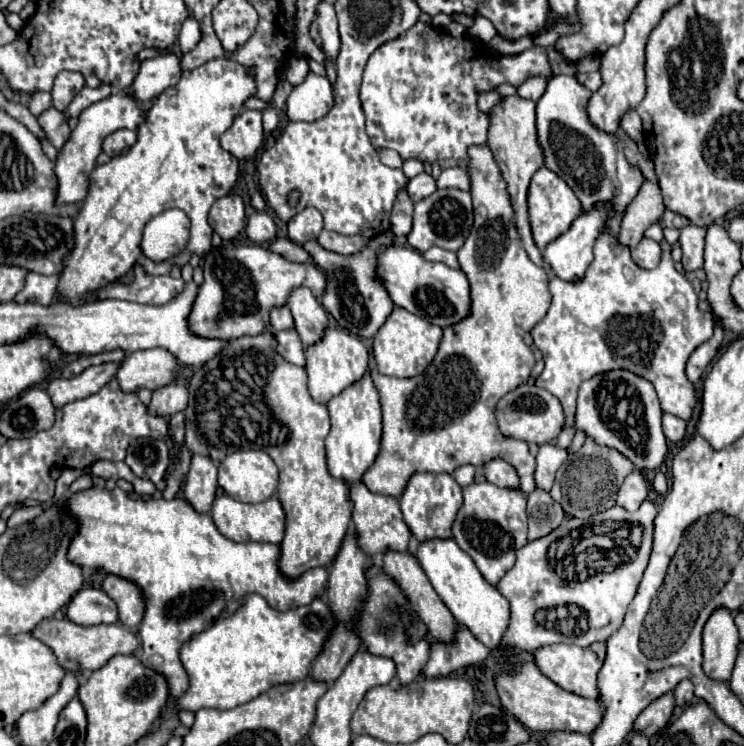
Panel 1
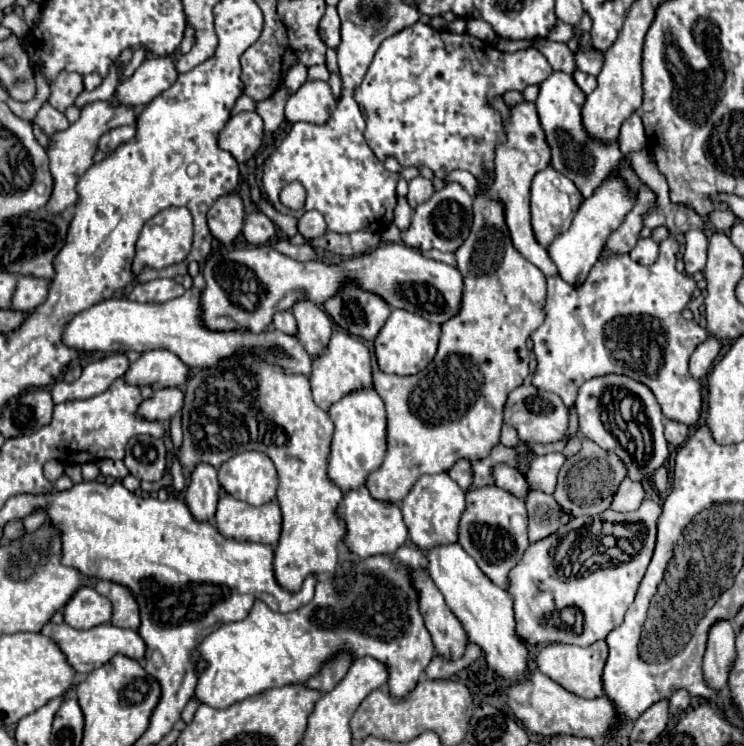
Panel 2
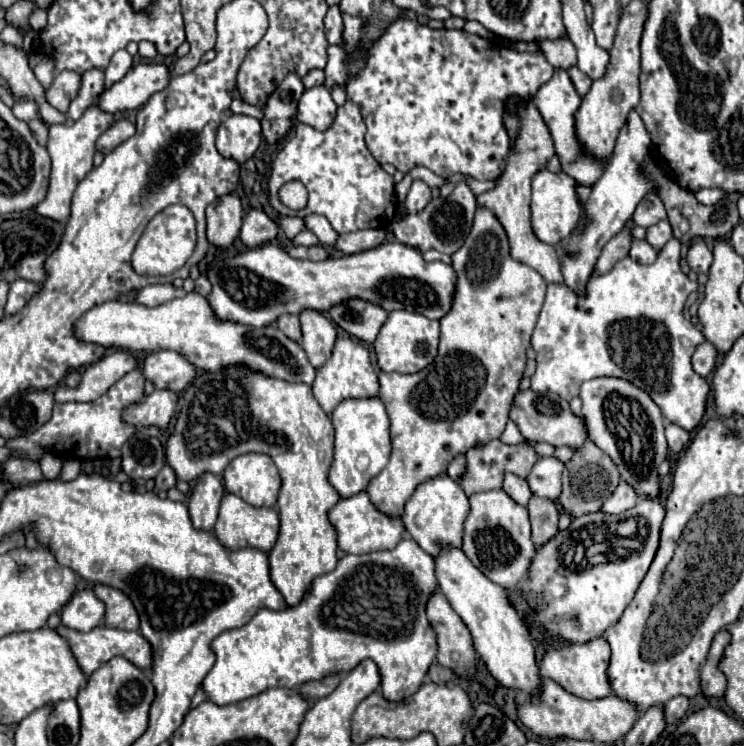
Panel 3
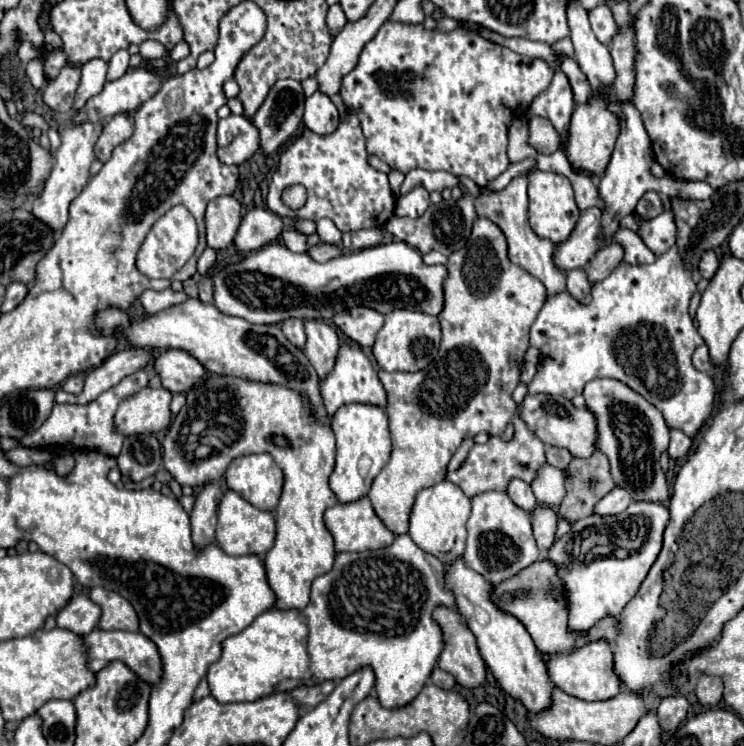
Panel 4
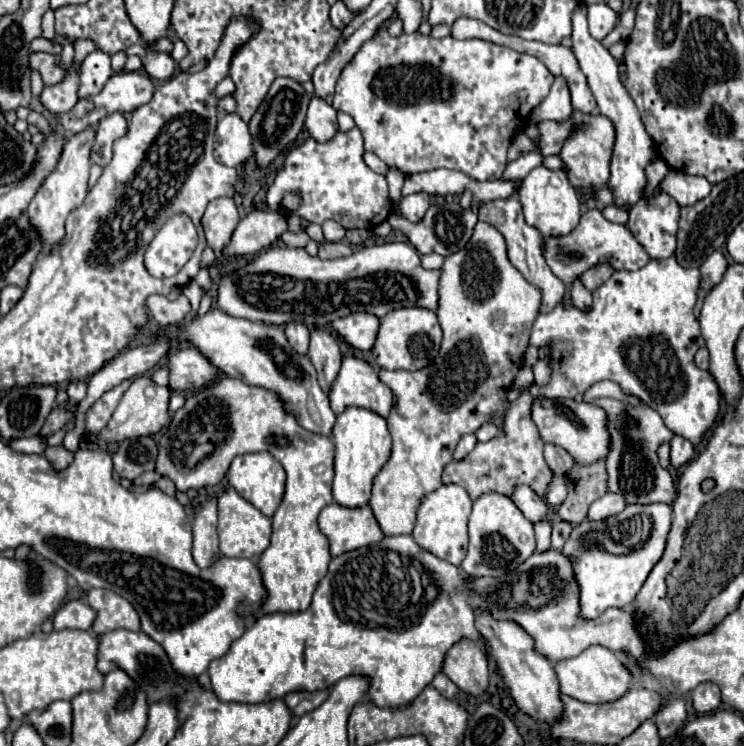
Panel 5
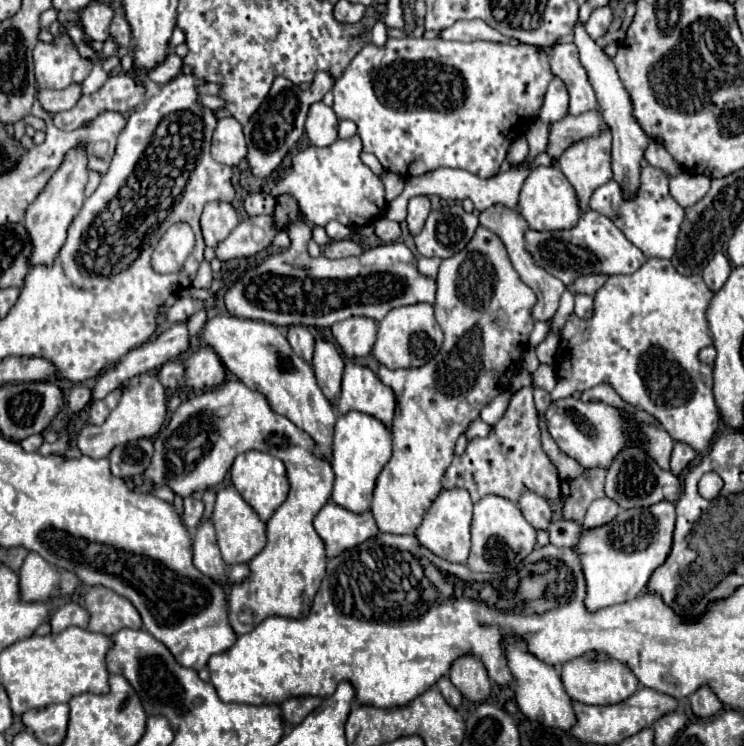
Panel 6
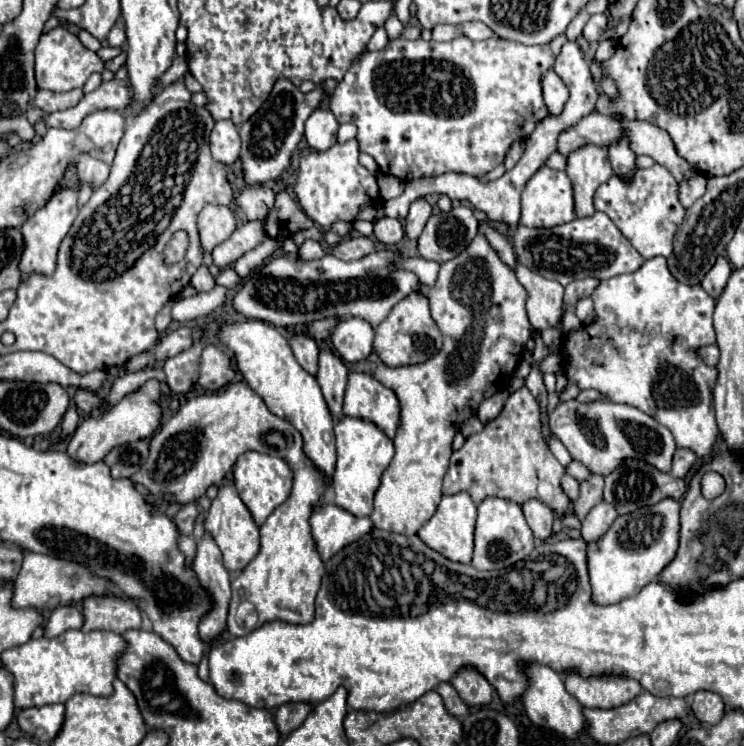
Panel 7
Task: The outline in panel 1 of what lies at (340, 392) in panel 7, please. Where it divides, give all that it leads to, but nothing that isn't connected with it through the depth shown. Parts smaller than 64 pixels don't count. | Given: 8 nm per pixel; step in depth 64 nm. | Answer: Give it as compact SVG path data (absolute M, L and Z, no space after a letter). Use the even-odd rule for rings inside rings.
M294 288L288 298L288 308L294 316L294 326L302 344L312 346L320 342L328 326L328 316L312 292L308 292L308 288Z

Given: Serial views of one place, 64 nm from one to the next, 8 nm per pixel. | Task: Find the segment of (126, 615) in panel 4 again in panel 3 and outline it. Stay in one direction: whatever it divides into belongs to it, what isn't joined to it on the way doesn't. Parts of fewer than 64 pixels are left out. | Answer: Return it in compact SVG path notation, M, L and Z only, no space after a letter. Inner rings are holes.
M94 586L94 594L98 600L106 604L106 614L104 614L104 626L108 628L122 628L122 630L138 630L138 614L120 590L108 588L108 586Z

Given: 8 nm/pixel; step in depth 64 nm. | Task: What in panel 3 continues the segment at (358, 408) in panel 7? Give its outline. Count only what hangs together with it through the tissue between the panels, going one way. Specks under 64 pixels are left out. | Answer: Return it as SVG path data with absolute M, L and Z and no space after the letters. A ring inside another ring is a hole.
M338 336L332 358L328 360L328 364L324 364L318 372L316 372L316 380L312 386L312 392L320 404L320 408L332 416L336 404L340 404L340 400L348 400L348 398L378 398L380 396L380 384L378 384L378 376L370 364L370 354L368 350L354 338L350 336Z

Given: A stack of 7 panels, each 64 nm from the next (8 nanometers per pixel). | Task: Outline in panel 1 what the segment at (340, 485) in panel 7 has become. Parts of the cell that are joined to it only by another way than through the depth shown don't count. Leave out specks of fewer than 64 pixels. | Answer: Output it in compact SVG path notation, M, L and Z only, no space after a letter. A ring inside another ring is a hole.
M370 374L348 386L340 396L334 396L328 402L328 412L332 422L330 434L326 438L328 470L334 478L344 480L346 484L360 482L364 472L376 462L382 440L382 408Z

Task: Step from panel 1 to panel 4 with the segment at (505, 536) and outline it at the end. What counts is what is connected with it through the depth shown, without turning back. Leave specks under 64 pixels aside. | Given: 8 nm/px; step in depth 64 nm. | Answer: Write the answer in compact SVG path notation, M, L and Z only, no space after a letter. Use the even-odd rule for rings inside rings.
M482 492L472 498L472 514L468 518L468 544L464 562L470 570L478 572L490 582L512 578L522 568L538 560L538 546L532 536L530 516L518 508L506 492Z

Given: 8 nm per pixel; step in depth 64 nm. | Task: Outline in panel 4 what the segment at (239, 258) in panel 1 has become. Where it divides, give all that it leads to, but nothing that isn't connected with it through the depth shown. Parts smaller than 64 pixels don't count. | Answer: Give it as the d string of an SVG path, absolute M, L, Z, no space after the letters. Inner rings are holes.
M274 242L214 276L214 306L252 324L278 324L288 318L328 322L334 314L356 306L368 306L380 314L406 308L436 316L444 306L444 276L446 266L426 266L422 254L405 242L380 244L325 263L314 262L308 254L290 252Z

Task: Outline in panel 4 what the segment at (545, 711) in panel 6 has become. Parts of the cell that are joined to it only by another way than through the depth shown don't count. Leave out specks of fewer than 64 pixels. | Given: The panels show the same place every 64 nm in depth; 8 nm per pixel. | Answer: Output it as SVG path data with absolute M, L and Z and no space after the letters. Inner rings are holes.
M456 560L454 564L446 564L446 584L456 596L456 606L460 614L468 620L468 628L476 636L480 654L486 666L492 670L494 678L500 682L502 690L506 690L512 698L522 702L522 706L530 714L540 714L552 706L552 692L554 682L548 674L548 664L538 654L534 640L530 638L528 630L516 620L514 616L500 612L490 602L492 584L482 578L480 574L472 572L464 566L464 560Z

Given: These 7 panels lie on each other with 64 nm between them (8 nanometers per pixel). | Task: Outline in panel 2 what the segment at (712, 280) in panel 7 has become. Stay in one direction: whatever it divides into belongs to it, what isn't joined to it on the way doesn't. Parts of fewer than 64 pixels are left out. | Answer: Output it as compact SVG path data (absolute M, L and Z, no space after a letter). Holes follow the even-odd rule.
M690 230L686 232L686 250L684 250L684 264L686 272L694 274L706 268L708 260L708 238L702 230Z

